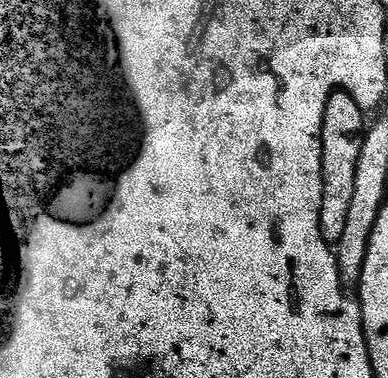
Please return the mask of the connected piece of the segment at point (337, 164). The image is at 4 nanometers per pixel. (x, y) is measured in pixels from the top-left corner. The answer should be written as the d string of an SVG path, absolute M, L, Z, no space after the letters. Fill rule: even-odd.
M340 89L333 92L325 106L325 120L321 130L321 174L325 177L323 184L323 205L321 206L321 232L330 245L335 245L343 237L347 225L347 209L351 209L351 197L355 197L355 173L361 156L361 144L366 134L365 115L361 112L358 96L350 95Z

